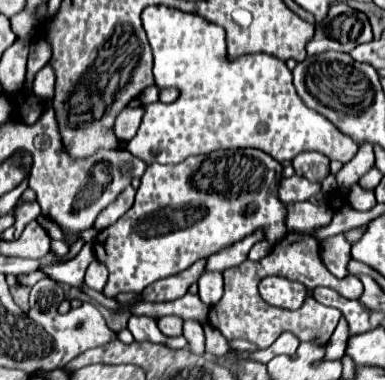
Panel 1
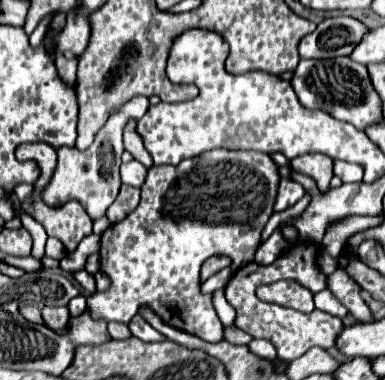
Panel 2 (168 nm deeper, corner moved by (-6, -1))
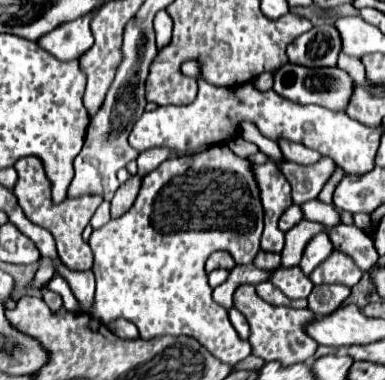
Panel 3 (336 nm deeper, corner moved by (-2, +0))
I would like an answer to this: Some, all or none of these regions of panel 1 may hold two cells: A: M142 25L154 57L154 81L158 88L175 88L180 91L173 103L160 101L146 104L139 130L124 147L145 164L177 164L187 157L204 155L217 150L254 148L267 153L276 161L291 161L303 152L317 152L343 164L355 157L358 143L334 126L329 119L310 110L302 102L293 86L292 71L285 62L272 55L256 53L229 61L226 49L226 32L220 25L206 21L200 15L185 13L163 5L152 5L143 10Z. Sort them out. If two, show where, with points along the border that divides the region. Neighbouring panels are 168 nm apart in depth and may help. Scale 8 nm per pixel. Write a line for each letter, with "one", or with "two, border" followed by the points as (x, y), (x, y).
A: one

